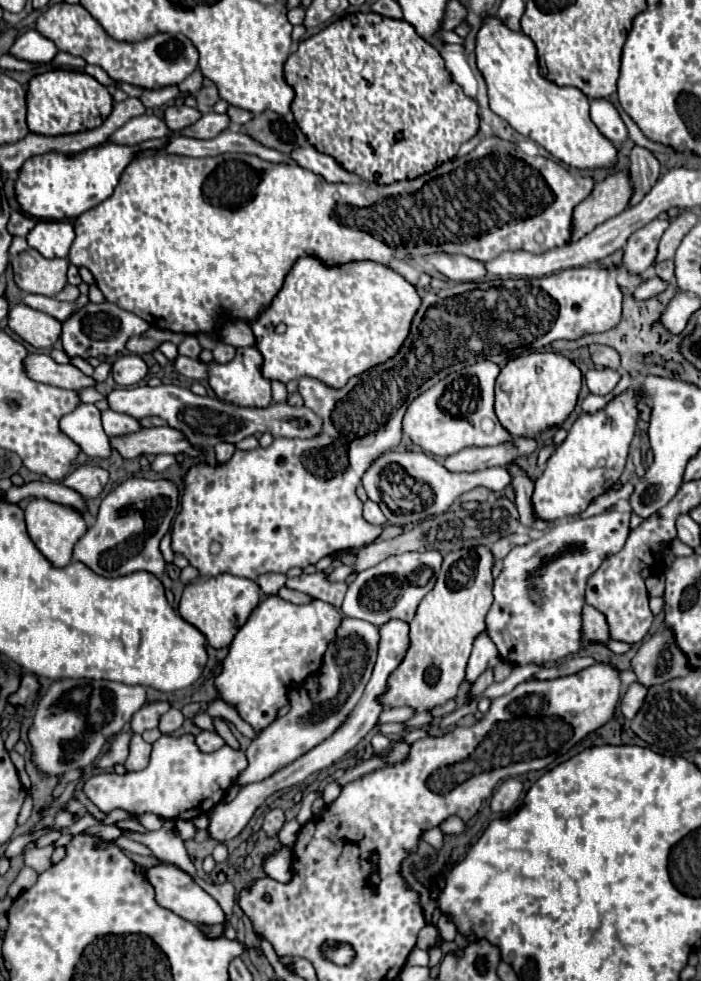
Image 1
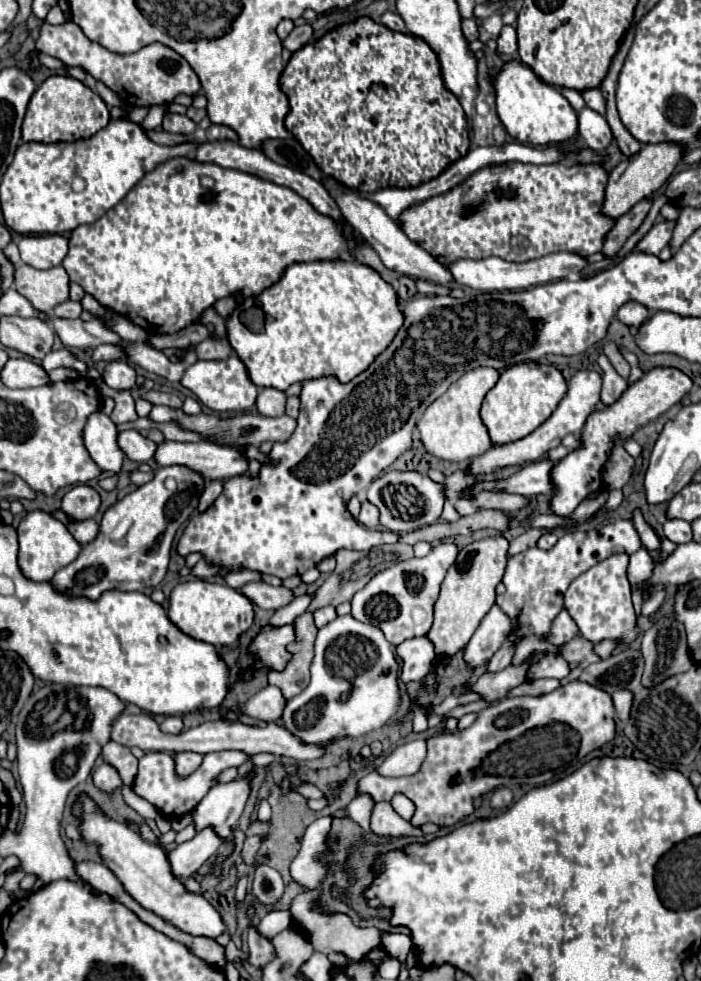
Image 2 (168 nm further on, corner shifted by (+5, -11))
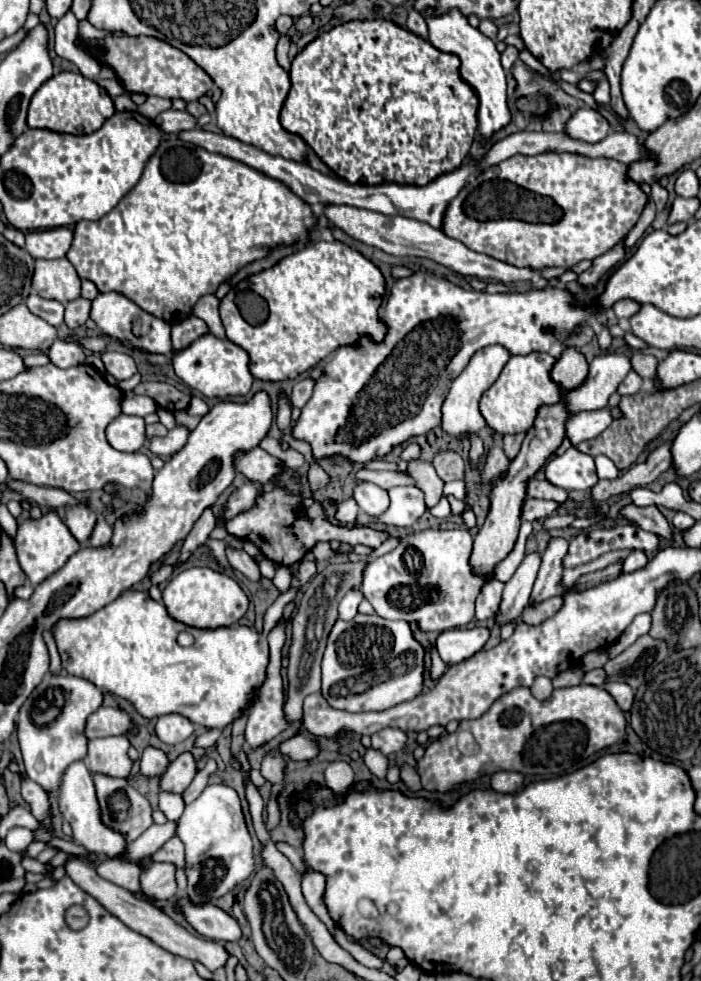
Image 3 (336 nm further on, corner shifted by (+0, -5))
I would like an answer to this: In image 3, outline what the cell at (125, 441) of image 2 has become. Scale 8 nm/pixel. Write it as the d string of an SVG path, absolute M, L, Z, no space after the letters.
M175 426L173 430L169 430L169 434L165 438L153 438L149 448L153 454L169 458L169 456L177 454L187 444L187 438L189 438L189 428L187 426Z

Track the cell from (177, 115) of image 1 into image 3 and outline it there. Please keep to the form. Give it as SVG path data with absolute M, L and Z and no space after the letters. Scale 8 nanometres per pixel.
M173 108L161 112L161 114L155 118L155 124L157 124L157 126L161 128L161 132L165 132L165 134L181 134L181 132L193 130L193 128L197 126L195 118L193 118L187 110L179 112L179 110L173 110Z

